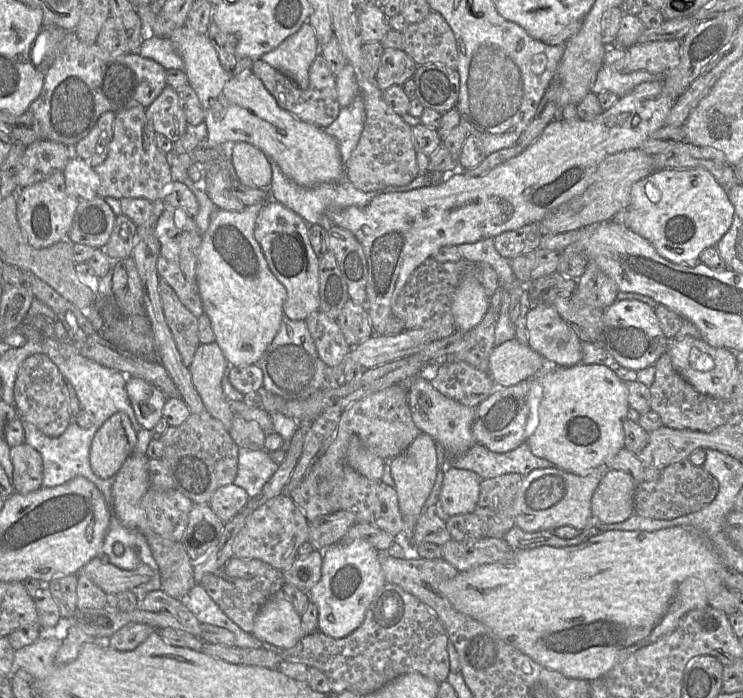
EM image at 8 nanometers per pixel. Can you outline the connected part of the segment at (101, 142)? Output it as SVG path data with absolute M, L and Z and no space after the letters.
M112 111L101 114L89 134L73 147L73 155L93 168L100 165L108 154L115 117L116 114Z

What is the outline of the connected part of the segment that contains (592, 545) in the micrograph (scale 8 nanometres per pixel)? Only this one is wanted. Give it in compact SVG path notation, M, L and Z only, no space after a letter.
M674 526L655 531L609 530L590 537L579 545L566 547L541 546L533 549L515 549L513 557L506 561L485 564L458 574L440 586L440 592L459 612L464 613L489 627L502 640L528 655L541 666L557 671L568 678L587 681L604 676L623 658L650 645L673 632L685 614L693 609L710 605L711 597L724 582L721 571L727 568L707 539L683 526Z

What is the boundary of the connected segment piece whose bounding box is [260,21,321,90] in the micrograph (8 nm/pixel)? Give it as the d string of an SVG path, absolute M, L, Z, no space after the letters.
M306 21L296 33L262 55L260 60L288 76L304 90L309 86L310 66L320 50L315 31Z

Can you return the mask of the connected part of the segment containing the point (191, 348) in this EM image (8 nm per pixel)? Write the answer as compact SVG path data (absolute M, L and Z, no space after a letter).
M161 278L158 289L165 321L173 335L183 364L189 367L200 345L198 318L181 303L175 291Z

